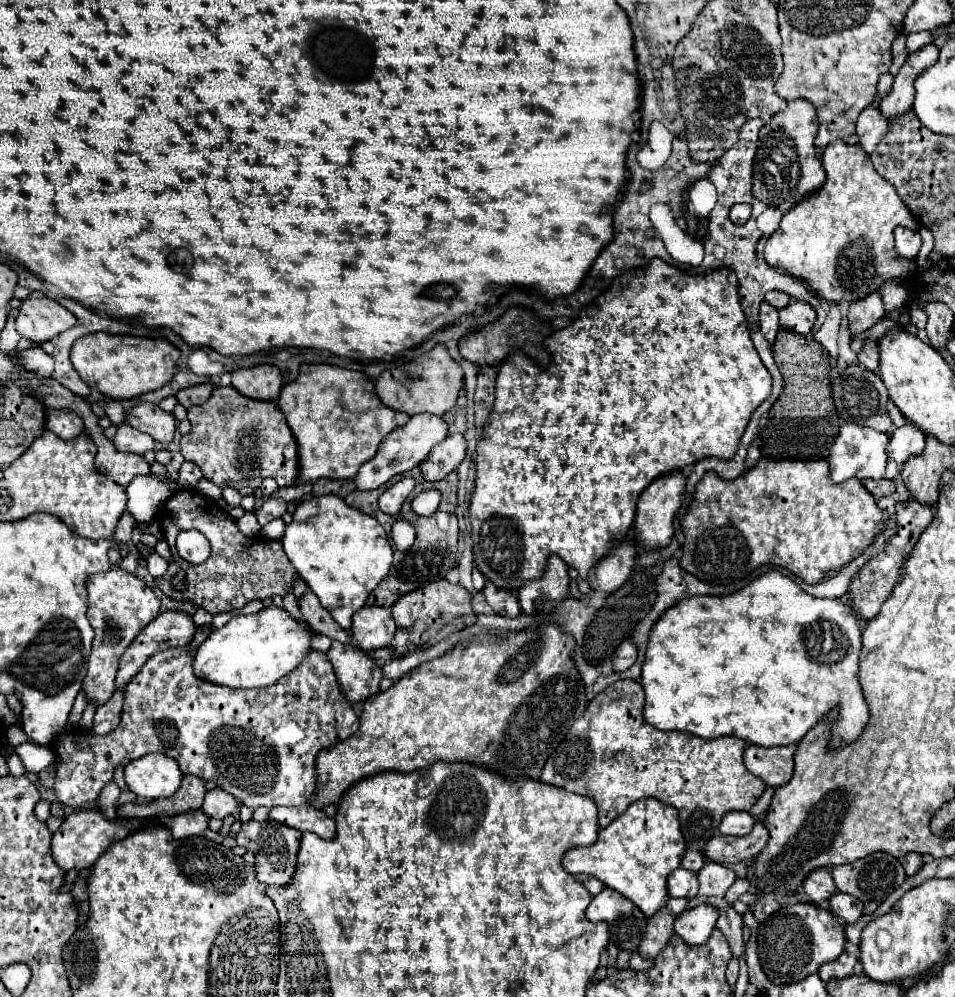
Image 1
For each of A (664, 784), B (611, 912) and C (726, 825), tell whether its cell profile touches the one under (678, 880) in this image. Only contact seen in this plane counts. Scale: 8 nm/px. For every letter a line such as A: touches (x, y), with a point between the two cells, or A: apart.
A: apart
B: apart
C: apart

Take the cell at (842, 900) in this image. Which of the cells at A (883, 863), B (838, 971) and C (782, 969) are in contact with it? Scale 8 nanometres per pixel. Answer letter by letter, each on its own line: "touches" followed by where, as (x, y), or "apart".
A: touches (851, 895)
B: apart
C: touches (835, 914)

